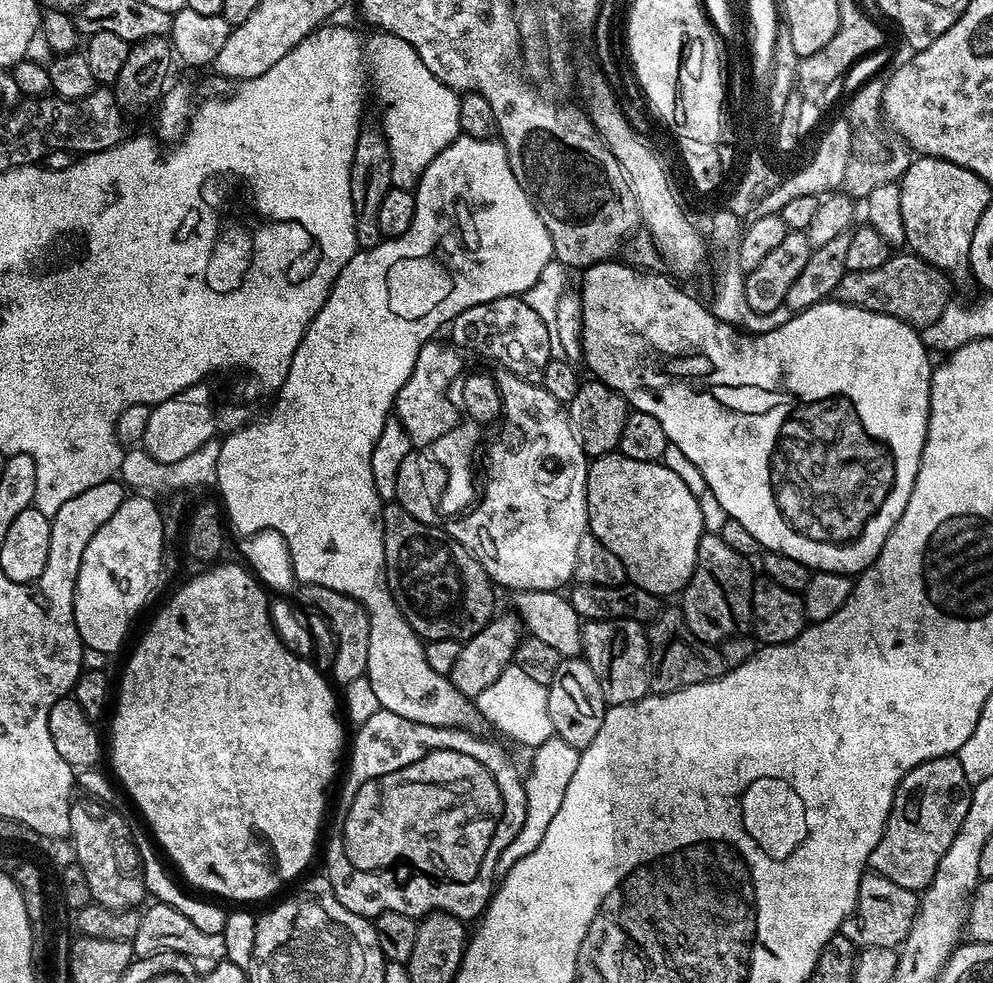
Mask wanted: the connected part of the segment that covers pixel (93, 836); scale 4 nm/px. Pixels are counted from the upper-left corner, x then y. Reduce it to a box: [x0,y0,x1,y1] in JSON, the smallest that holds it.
[70,798,146,912]

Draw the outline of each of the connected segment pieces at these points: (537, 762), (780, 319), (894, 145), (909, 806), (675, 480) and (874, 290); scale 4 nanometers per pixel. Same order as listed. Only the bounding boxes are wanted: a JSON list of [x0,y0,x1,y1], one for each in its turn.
[[496,736,580,876],[707,206,794,335],[843,78,914,198],[868,755,972,893],[588,451,706,598],[835,254,950,330]]

